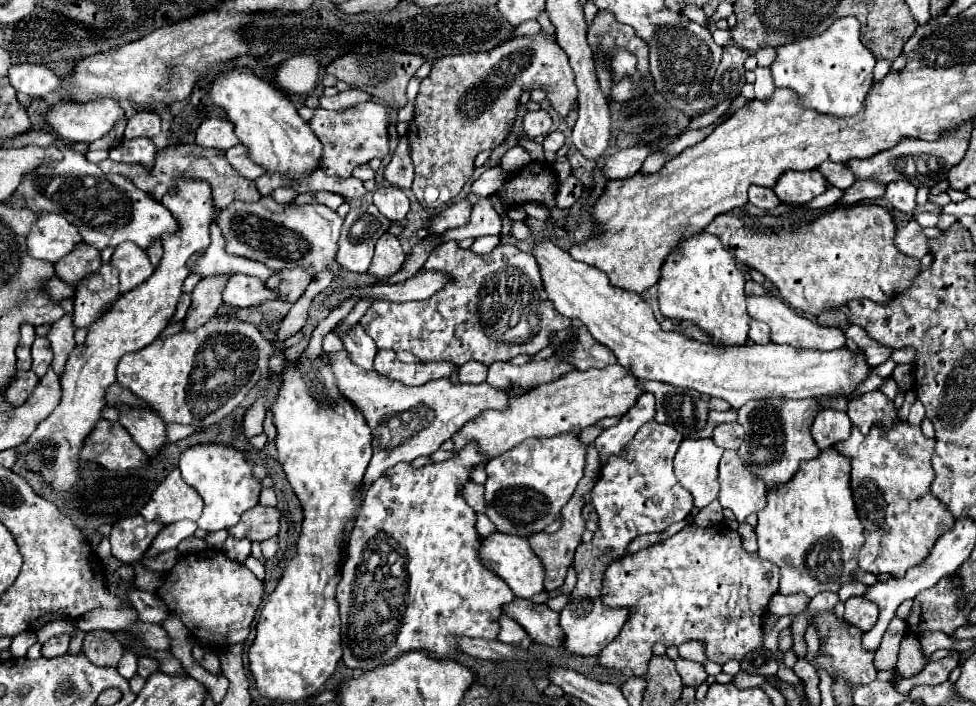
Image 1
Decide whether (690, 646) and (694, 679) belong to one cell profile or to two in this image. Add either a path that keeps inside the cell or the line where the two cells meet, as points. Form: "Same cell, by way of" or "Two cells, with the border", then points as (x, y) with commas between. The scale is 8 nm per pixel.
Two cells, with the border (680, 656), (682, 658), (703, 664)

